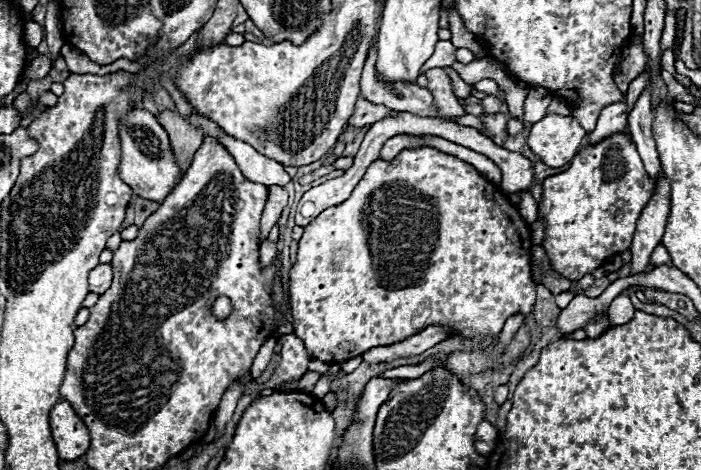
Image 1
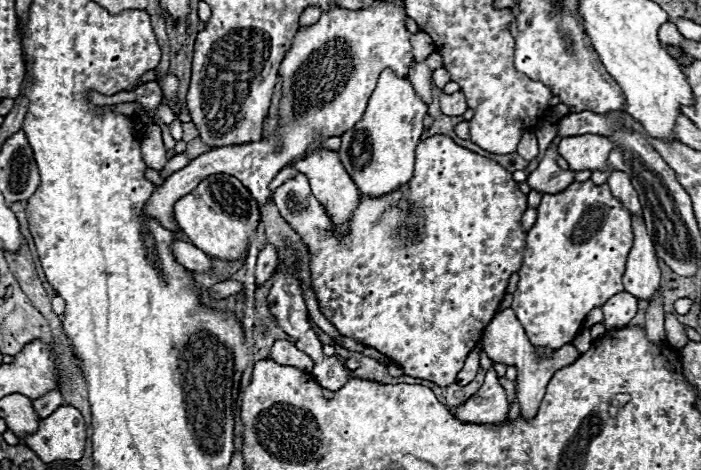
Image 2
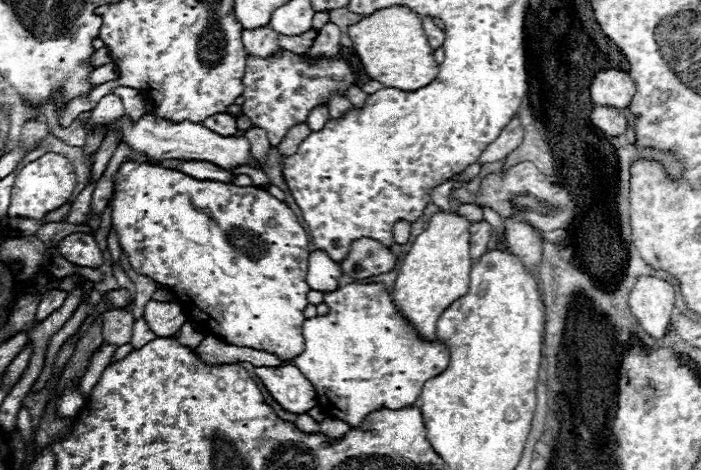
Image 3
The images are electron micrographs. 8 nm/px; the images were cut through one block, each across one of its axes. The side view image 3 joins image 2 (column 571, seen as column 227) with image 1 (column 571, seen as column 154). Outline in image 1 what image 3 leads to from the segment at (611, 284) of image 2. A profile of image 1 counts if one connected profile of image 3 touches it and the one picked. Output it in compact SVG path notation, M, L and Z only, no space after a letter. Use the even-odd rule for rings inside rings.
M620 132L594 146L582 148L566 172L542 182L538 218L546 222L542 246L552 270L568 280L580 280L604 264L606 258L630 248L636 220L654 194L642 160L630 136Z

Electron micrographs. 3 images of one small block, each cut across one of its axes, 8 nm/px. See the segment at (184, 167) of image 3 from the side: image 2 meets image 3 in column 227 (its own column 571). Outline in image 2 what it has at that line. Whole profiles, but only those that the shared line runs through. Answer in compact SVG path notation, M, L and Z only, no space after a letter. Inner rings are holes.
M551 143L544 160L538 164L538 168L528 176L528 184L532 190L538 190L542 194L556 194L564 188L568 188L574 182L576 172L564 170L556 164L558 156L557 145Z

